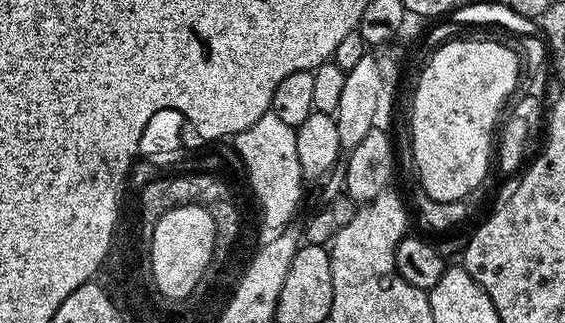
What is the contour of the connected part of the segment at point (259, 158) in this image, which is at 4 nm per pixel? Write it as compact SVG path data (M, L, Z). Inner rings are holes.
M265 114L249 129L233 137L235 151L243 158L247 166L247 175L251 178L251 187L263 206L263 227L267 233L278 233L288 226L291 211L299 207L299 198L303 195L305 180L301 173L301 161L297 161L297 137L295 128L285 125L281 117Z

